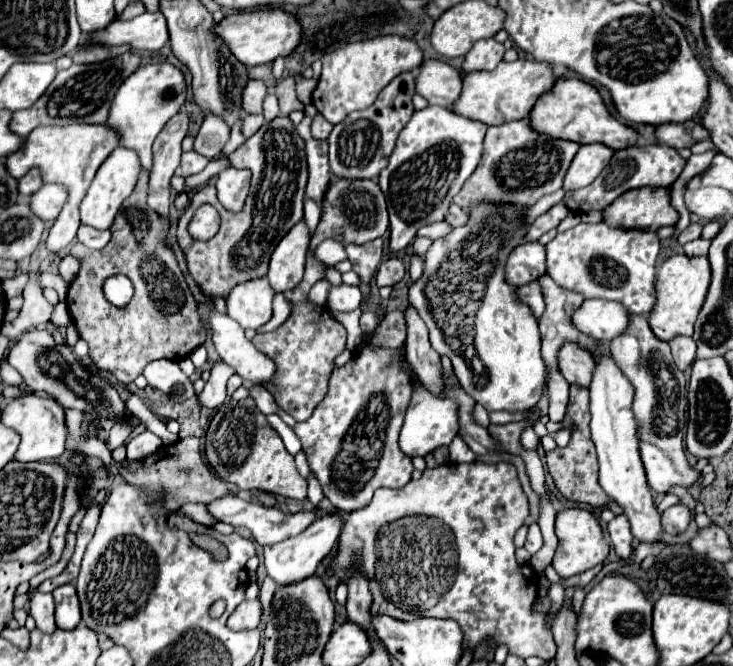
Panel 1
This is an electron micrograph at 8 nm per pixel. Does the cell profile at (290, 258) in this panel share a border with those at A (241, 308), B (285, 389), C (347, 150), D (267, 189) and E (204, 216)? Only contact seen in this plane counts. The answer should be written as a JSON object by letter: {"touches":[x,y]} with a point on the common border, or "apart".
{"A":{"touches":[270,284]},"B":{"touches":[303,275]},"C":"apart","D":{"touches":[278,243]},"E":"apart"}

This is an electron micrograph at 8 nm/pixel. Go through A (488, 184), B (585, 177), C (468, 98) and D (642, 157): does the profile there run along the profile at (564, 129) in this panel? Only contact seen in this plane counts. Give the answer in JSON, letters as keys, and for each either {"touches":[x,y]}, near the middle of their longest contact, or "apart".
{"A":{"touches":[551,135]},"B":{"touches":[599,142]},"C":{"touches":[542,94]},"D":{"touches":[624,148]}}

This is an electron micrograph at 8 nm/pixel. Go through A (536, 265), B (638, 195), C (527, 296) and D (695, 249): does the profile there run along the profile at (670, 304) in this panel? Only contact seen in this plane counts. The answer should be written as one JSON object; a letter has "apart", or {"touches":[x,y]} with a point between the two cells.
{"A":"apart","B":"apart","C":"apart","D":{"touches":[693,255]}}

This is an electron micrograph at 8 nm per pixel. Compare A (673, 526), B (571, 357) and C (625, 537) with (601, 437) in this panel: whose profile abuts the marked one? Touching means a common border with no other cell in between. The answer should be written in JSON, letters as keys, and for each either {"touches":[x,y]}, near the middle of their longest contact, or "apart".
{"A":{"touches":[661,524]},"B":{"touches":[591,374]},"C":{"touches":[629,525]}}

